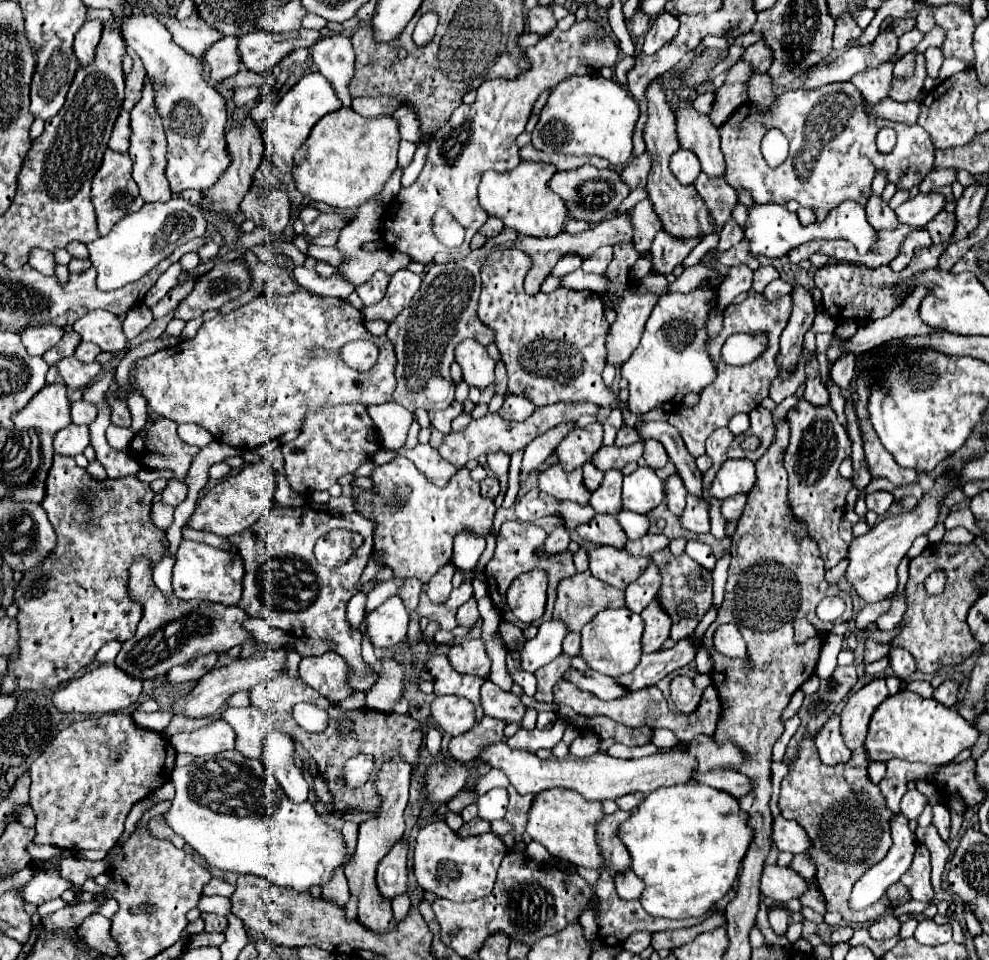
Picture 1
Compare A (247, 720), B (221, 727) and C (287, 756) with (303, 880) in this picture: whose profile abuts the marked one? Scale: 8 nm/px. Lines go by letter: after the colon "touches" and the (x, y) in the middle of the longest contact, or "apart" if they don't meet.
A: touches (246, 755)
B: touches (216, 753)
C: touches (284, 792)

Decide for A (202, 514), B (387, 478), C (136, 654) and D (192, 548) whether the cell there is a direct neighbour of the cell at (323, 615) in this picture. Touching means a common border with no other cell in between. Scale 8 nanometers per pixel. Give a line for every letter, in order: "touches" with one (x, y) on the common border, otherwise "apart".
A: touches (243, 530)
B: touches (373, 528)
C: touches (243, 610)
D: touches (244, 573)

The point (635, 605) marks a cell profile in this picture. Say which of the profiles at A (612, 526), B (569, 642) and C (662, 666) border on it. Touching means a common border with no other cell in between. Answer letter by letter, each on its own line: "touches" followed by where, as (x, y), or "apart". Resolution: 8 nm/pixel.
A: apart
B: apart
C: apart

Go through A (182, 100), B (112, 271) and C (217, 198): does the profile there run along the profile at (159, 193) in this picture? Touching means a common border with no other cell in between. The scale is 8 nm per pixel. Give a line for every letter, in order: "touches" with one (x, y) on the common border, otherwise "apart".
A: touches (164, 132)
B: touches (158, 201)
C: apart

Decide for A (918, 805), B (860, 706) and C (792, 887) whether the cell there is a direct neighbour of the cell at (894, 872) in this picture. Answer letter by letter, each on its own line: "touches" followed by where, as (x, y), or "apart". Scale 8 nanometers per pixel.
A: touches (904, 816)
B: touches (871, 867)
C: apart

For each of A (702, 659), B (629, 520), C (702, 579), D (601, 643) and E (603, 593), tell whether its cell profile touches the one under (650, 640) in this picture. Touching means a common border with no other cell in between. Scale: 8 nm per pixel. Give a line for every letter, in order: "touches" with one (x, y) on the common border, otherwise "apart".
A: apart
B: apart
C: touches (665, 613)
D: touches (642, 632)
E: apart

